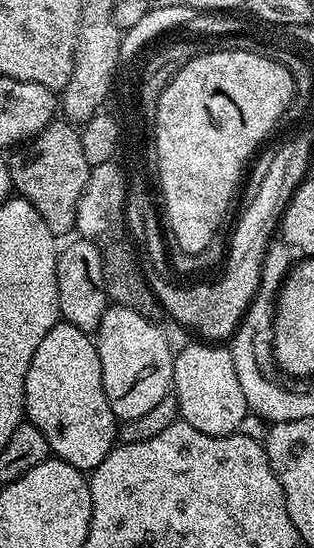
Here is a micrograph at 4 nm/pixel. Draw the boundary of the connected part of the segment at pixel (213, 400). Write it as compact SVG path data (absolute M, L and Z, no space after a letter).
M193 341L190 347L178 350L173 356L172 394L177 400L178 416L211 437L236 435L240 422L250 412L247 397L243 397L243 385L239 385L239 373L235 373L233 352L228 346L214 345L209 341Z

